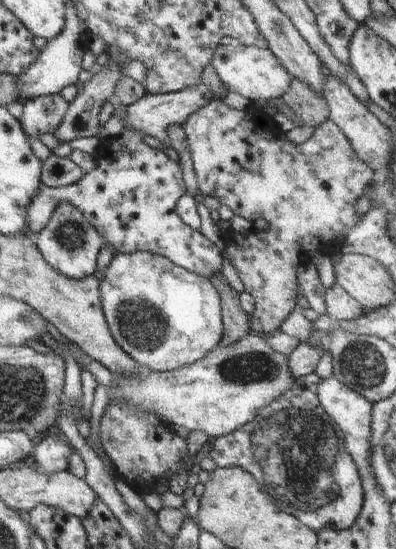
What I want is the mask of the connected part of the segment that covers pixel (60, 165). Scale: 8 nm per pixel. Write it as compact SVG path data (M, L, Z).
M52 154L43 162L41 182L49 187L65 187L74 185L86 173L69 157Z

